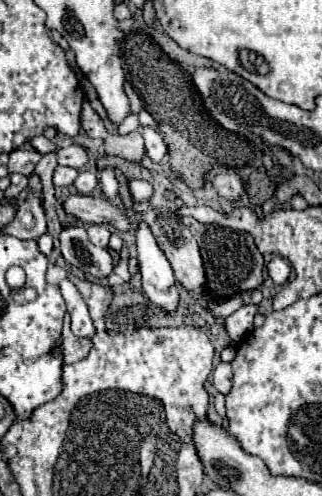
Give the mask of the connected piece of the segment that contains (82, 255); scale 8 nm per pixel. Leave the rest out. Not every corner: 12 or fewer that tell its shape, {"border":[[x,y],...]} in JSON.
{"border":[[81,223],[59,235],[61,255],[87,275],[113,271],[109,251],[89,241]]}

